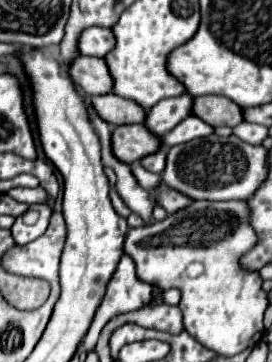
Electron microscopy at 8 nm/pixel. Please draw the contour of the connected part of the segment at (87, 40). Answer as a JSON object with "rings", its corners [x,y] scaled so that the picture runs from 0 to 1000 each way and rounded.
{"rings":[[[316,77],[294,94],[294,149],[390,160],[390,149],[419,133],[426,105],[404,77]]]}

